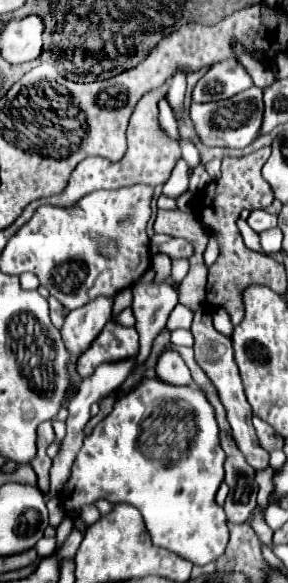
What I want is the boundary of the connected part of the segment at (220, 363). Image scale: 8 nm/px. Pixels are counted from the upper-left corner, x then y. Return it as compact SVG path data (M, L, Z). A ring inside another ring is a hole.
M205 309L195 311L191 333L193 333L193 339L195 339L195 345L193 345L195 361L207 373L207 377L213 381L213 385L219 391L219 399L221 399L221 403L223 403L223 407L227 411L227 421L229 421L229 425L233 429L233 439L235 439L239 451L245 455L247 463L253 469L265 469L269 465L269 453L259 445L255 429L251 425L251 407L249 407L249 403L245 399L245 393L243 393L243 385L241 385L241 377L239 377L239 371L237 371L237 363L233 361L231 339L225 337L223 333L219 333L213 327L211 313L205 311Z

